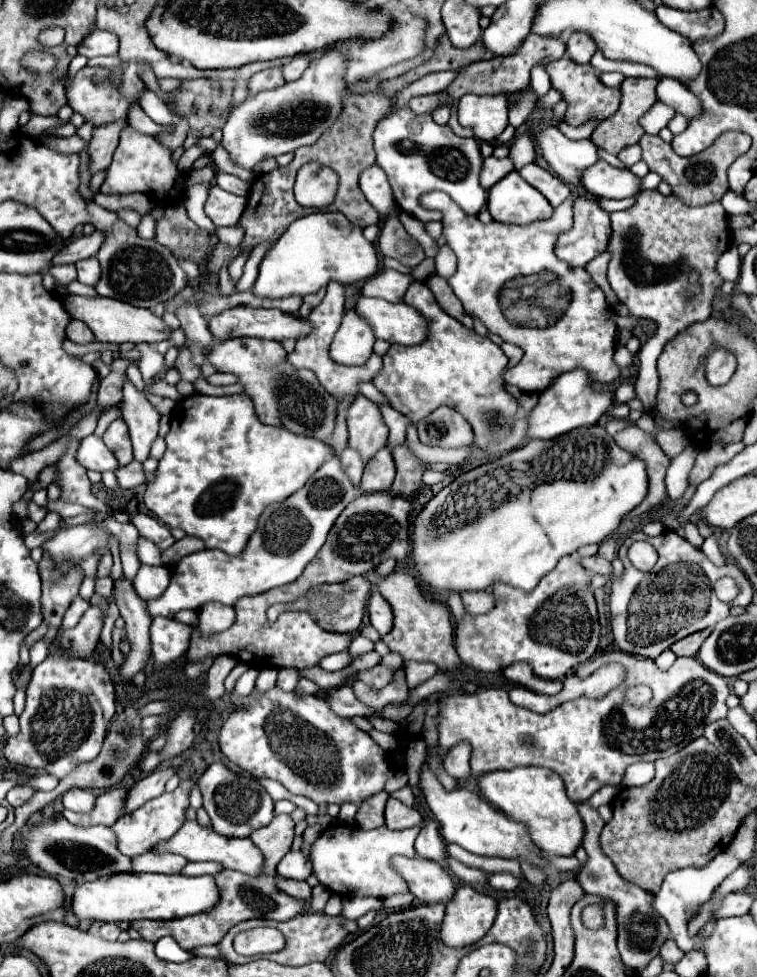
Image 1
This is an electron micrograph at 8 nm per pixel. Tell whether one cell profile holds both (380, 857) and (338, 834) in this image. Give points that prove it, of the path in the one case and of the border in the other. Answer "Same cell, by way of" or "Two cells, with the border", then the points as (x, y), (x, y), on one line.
Same cell, by way of (358, 850)

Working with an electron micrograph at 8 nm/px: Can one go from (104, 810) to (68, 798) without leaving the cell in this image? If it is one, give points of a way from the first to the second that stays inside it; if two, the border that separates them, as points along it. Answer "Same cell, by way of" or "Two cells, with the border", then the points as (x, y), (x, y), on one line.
Two cells, with the border (65, 809), (70, 809), (71, 811), (83, 813), (91, 812), (95, 808), (98, 793)

